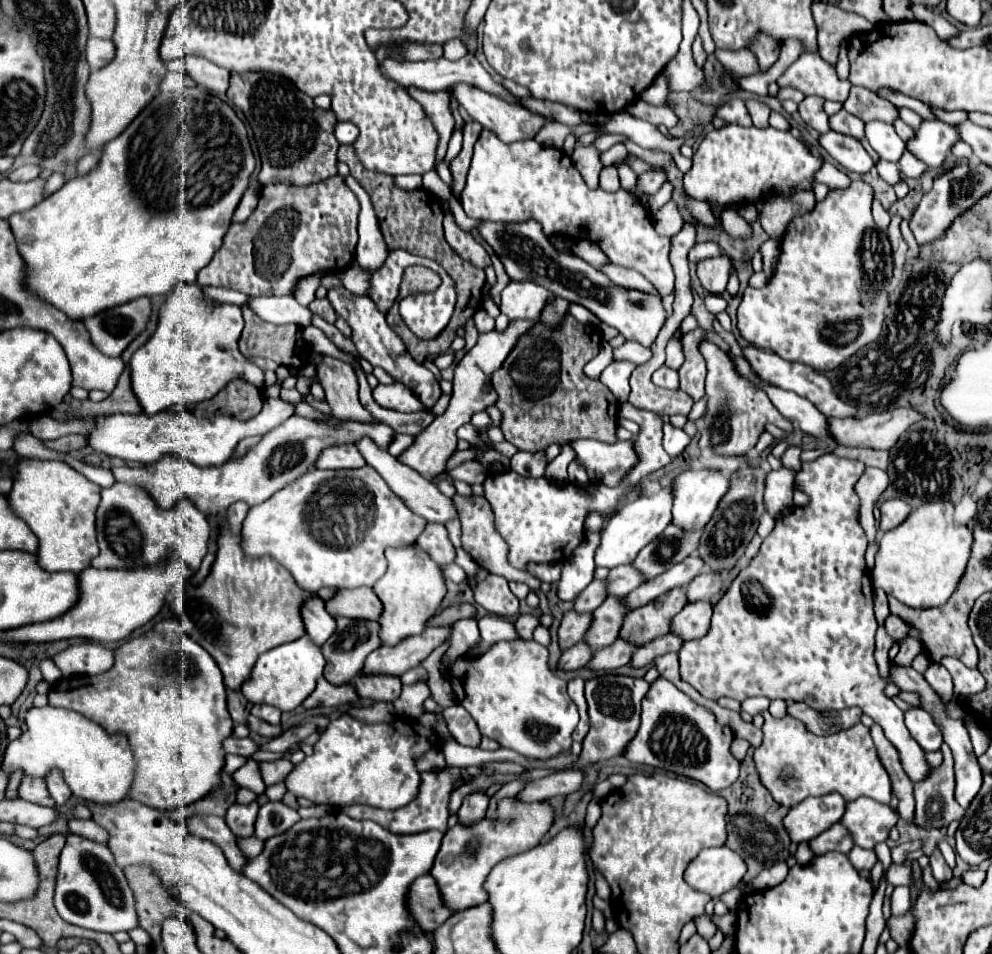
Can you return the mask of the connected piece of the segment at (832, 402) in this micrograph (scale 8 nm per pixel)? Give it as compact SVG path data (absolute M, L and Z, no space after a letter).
M746 345L742 349L744 357L748 359L748 363L756 369L756 373L760 373L760 377L776 387L782 387L782 389L788 389L788 391L794 391L798 393L800 397L812 401L816 405L816 409L820 409L820 413L824 413L826 417L848 417L848 415L858 415L856 407L842 401L836 393L834 393L834 387L832 383L826 379L824 373L804 365L804 363L792 363L792 361L784 361L782 357L778 357L776 353L772 351L766 351L766 349L758 349L754 345Z

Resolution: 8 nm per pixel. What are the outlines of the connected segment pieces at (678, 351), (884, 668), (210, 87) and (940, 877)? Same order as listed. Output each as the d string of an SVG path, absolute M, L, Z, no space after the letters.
M672 337L666 345L666 365L670 369L678 369L684 361L684 355L682 355L682 345L680 345L680 339L678 337Z
M878 627L875 635L874 658L882 679L888 679L888 671L890 671L890 669L888 669L888 661L890 661L890 659L888 659L888 651L890 651L892 645L894 645L894 639L886 635L884 627Z
M184 57L184 65L188 75L196 81L198 87L220 97L228 91L230 85L228 69L220 69L218 65L212 65L202 57Z
M938 849L930 855L930 869L932 869L934 879L936 879L940 885L946 885L946 883L952 879L952 869L946 865L946 861L944 861L944 857L940 855Z

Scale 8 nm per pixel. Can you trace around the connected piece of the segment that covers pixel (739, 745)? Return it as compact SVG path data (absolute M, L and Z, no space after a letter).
M735 738L731 744L730 751L738 760L744 759L750 744L744 739Z

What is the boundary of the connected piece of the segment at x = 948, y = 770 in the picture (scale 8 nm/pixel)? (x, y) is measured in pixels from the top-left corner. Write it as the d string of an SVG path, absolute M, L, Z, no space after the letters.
M948 745L940 747L944 761L940 767L930 769L930 773L914 783L916 817L914 823L926 829L940 829L964 815L964 809L954 801L954 769L952 753Z

